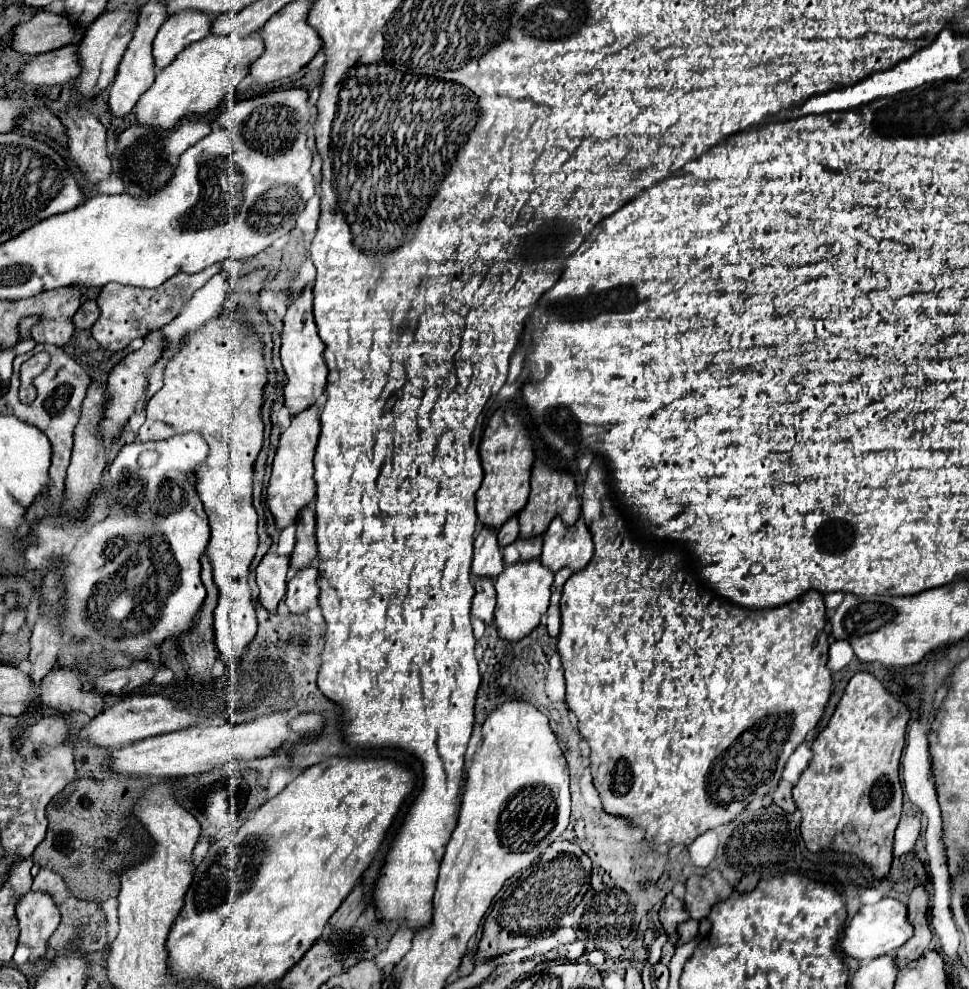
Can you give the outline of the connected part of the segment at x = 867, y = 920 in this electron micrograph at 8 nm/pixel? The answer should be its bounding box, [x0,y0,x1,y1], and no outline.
[839,899,913,961]

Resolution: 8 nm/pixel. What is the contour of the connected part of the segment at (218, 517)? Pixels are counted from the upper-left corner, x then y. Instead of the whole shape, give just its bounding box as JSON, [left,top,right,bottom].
[139,315,265,685]

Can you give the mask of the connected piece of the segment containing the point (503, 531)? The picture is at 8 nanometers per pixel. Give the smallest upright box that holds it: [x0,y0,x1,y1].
[497,517,519,549]

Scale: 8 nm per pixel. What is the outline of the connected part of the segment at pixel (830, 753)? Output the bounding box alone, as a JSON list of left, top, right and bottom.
[793,673,909,881]

